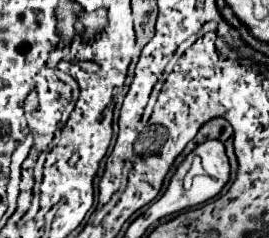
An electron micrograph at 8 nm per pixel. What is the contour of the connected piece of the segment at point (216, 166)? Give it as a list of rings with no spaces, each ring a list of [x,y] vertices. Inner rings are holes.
[[[205,141],[193,151],[193,155],[199,155],[201,159],[205,159],[203,167],[209,177],[219,181],[221,185],[229,181],[229,159],[225,155],[225,145],[221,141]]]

